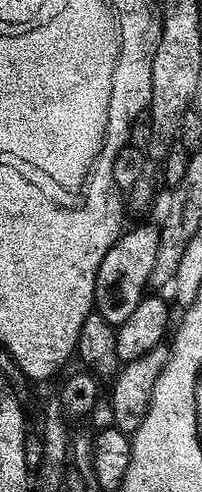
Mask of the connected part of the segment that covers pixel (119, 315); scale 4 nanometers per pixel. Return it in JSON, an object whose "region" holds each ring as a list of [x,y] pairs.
{"region":[[[146,225],[143,229],[127,228],[118,238],[114,248],[104,255],[104,263],[96,271],[94,288],[94,309],[109,325],[115,327],[124,323],[132,311],[147,296],[152,266],[156,263],[156,251],[160,248],[159,226]]]}

